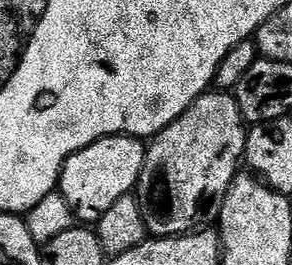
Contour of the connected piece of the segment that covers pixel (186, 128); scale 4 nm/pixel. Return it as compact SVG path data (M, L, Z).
M210 90L203 93L186 112L179 114L171 126L167 126L145 149L145 165L139 185L139 196L144 203L143 222L150 237L187 236L190 232L220 221L221 207L229 193L233 179L239 175L245 158L247 125L241 117L236 95L225 90Z

